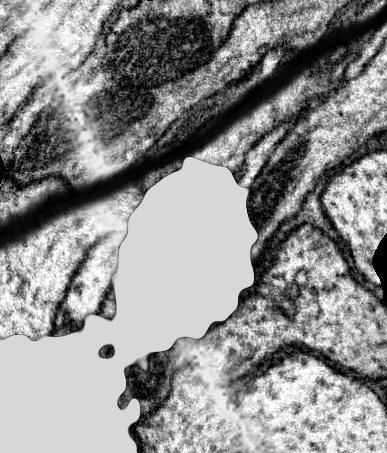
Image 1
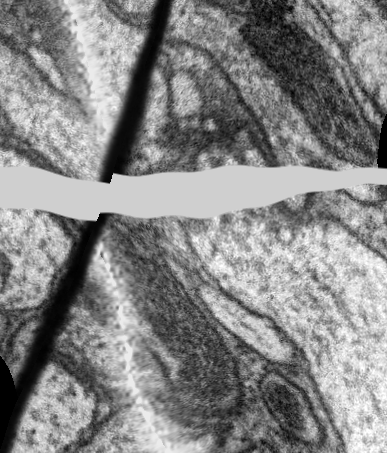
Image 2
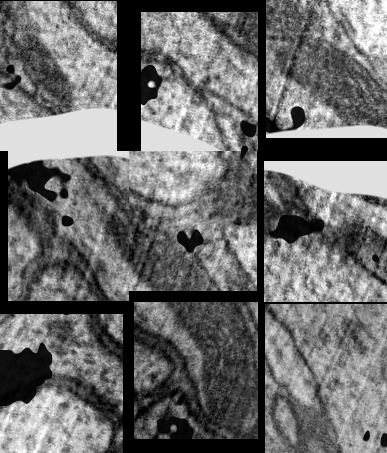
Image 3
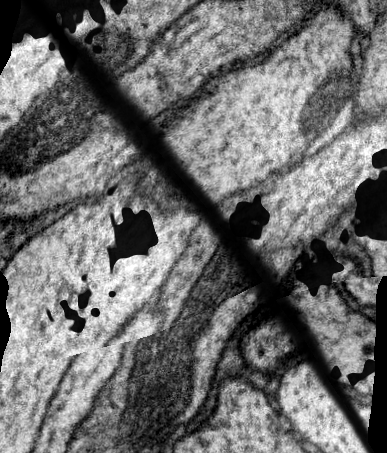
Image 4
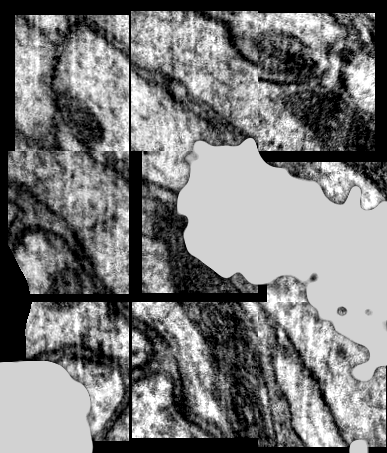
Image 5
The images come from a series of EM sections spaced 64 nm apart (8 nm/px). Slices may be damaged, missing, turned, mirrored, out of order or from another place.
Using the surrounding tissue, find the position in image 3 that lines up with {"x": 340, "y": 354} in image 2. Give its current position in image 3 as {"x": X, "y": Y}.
{"x": 348, "y": 378}

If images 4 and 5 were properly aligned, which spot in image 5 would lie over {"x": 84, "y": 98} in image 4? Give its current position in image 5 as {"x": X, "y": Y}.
{"x": 327, "y": 126}

